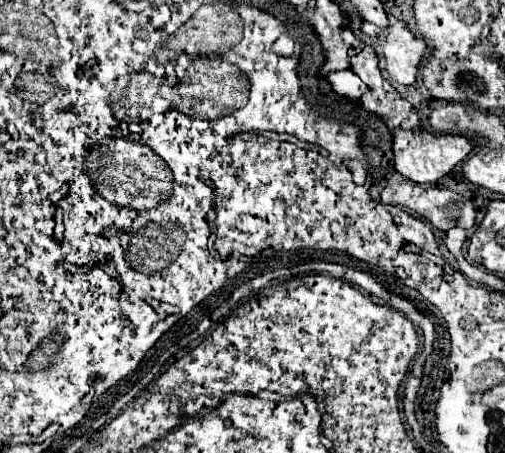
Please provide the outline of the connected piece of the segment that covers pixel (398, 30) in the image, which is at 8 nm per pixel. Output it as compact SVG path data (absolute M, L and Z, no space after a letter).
M390 16L388 28L380 30L380 36L370 36L378 46L382 46L386 56L386 68L390 78L398 84L410 86L418 78L420 60L426 52L426 42L416 38L402 20Z

